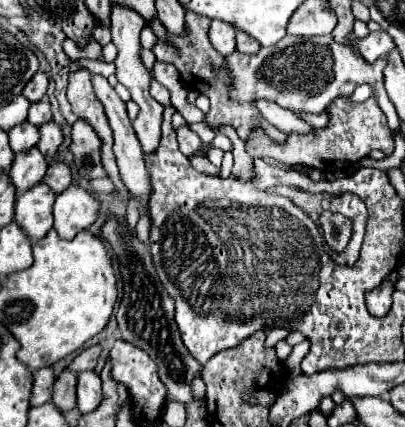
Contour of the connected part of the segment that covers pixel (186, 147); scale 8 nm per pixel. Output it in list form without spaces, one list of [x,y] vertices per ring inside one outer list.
[[[183,124],[181,128],[177,128],[177,142],[179,142],[179,150],[185,156],[191,156],[197,148],[201,148],[201,140],[199,136],[189,128],[189,124]]]

